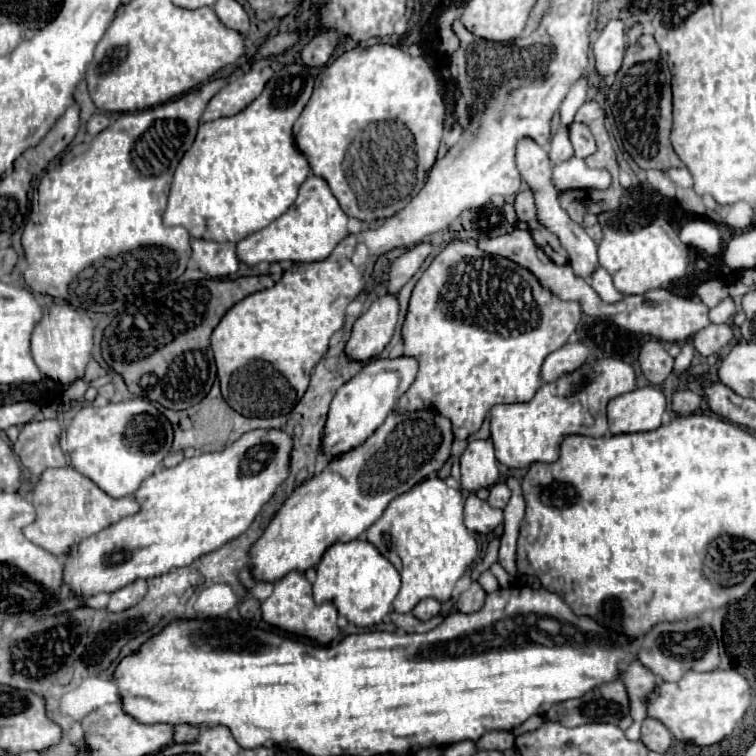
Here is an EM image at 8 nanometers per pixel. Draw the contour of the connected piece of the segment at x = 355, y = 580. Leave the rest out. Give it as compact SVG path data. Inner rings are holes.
M367 540L335 542L317 566L317 580L313 582L313 598L317 604L331 600L339 614L357 626L379 624L391 610L391 602L399 592L399 572L381 556L381 552Z

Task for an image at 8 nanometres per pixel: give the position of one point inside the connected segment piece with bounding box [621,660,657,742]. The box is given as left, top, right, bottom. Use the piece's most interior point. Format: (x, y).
(639, 681)

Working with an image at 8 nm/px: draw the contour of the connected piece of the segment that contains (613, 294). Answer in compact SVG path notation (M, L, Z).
M597 268L595 274L593 274L587 282L589 282L591 288L603 298L603 302L619 302L619 300L625 298L625 296L615 288L611 274L607 274L607 270L603 270L603 268Z

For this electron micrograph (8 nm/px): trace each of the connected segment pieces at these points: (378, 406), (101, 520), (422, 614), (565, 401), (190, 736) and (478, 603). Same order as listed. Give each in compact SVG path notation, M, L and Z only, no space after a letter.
M399 356L399 358L377 358L377 360L371 360L369 364L365 364L349 382L345 382L333 402L331 402L331 408L329 408L329 418L327 418L327 424L325 424L325 432L323 432L323 450L331 456L339 456L359 444L363 444L387 418L387 414L391 410L395 410L395 404L397 400L407 392L407 388L413 384L415 380L415 374L417 374L417 368L419 368L419 362L411 356Z
M71 466L49 468L41 474L33 490L33 506L37 512L37 520L27 526L23 534L27 536L27 540L55 556L67 556L73 546L87 540L91 534L97 534L123 516L135 514L139 510L139 502L133 496L111 498L93 480Z
M427 598L427 600L421 600L415 608L413 608L413 616L419 618L419 620L431 620L433 616L437 616L441 610L441 604L433 598Z
M617 358L587 362L579 370L543 384L537 394L523 404L497 404L491 408L491 440L495 458L507 468L529 468L535 462L557 462L563 438L571 434L605 436L607 434L607 402L635 388L635 372Z
M179 724L179 726L175 726L173 740L175 742L193 742L197 736L199 736L199 728L189 726L189 724Z
M471 582L471 586L465 590L465 592L461 592L461 596L457 598L457 608L459 608L459 612L477 612L477 610L481 610L481 606L483 606L483 602L485 602L485 590L479 586L479 582Z

